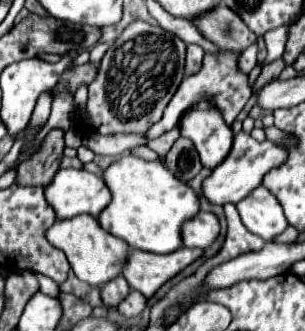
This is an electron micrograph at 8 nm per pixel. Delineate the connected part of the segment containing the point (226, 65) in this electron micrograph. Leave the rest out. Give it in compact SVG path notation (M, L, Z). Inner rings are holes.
M222 51L220 55L206 55L202 69L200 69L198 73L194 73L194 75L182 79L182 83L180 83L176 95L172 97L172 101L170 101L168 107L164 109L162 119L160 119L158 123L150 125L150 129L146 131L144 137L146 137L148 141L152 141L152 139L164 135L166 131L174 129L174 127L180 123L184 111L188 111L190 107L194 107L194 105L200 103L202 99L204 99L204 101L210 101L210 103L222 113L224 121L228 123L228 125L232 125L232 121L236 119L236 115L242 111L242 107L244 107L244 105L248 103L248 99L252 97L252 89L250 89L250 85L248 85L248 75L244 75L244 73L238 71L236 59L238 59L236 53L226 53L226 51Z

